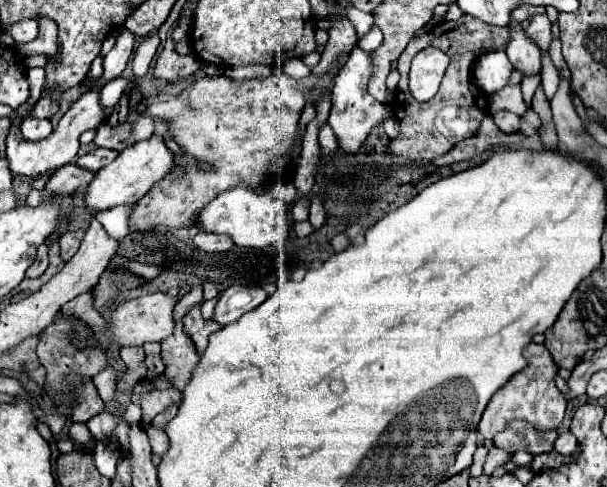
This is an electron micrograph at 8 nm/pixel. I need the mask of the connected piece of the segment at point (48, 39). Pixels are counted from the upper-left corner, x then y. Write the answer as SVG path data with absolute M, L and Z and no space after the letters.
M40 18L38 24L40 24L38 38L34 42L28 42L28 44L18 44L16 52L22 58L42 54L48 60L56 62L58 60L58 28L56 28L56 22L50 18Z

